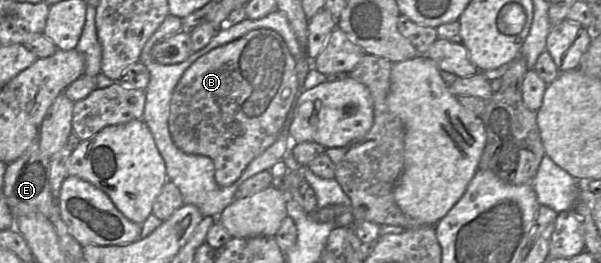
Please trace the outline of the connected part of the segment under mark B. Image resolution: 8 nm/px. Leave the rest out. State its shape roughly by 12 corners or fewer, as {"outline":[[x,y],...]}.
{"outline":[[268,28],[201,56],[176,84],[174,144],[233,184],[301,92]]}

